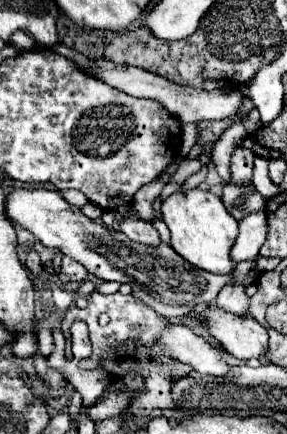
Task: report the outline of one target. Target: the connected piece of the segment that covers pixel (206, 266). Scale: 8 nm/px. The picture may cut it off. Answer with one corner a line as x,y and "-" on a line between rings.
200,188
188,190
186,194
176,192
162,202
162,220
172,234
170,246
192,266
198,266
212,274
234,272
236,262
232,260
230,250
238,238
238,222
230,216
218,196

